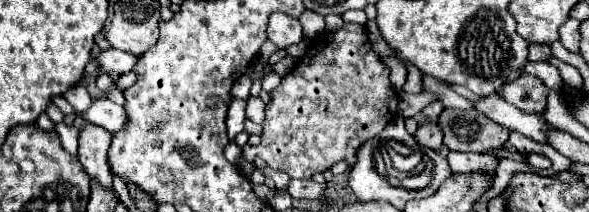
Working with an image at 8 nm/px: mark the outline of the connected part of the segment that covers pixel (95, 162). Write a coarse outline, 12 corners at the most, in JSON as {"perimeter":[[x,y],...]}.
{"perimeter":[[75,118],[79,162],[91,180],[113,188],[107,152],[113,134]]}

